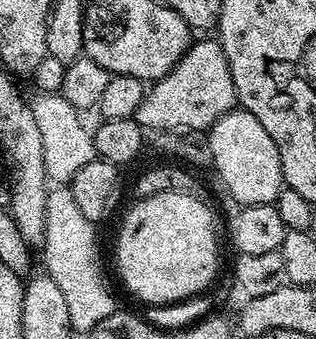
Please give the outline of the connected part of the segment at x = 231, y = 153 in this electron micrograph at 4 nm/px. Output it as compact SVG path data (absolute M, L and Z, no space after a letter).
M239 106L220 118L209 130L213 172L219 175L223 188L236 200L236 205L274 204L285 185L281 158L273 138L253 113Z

